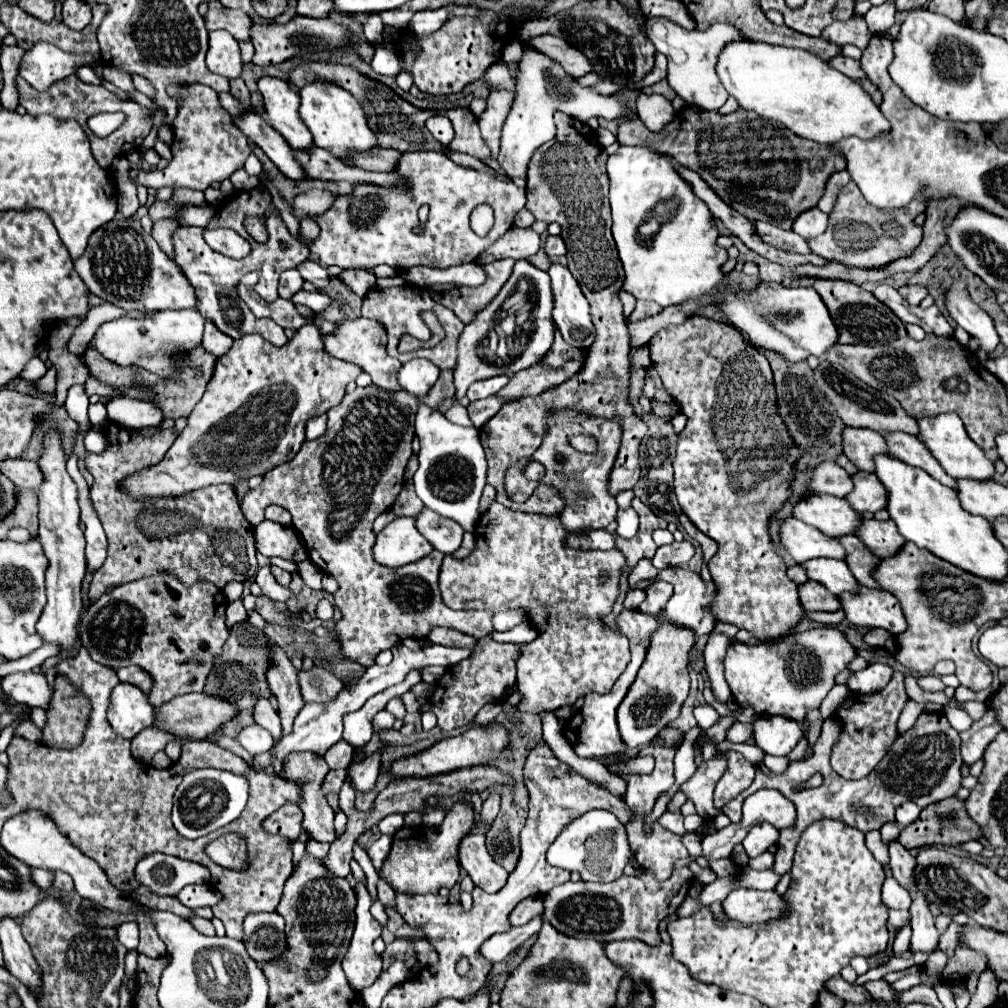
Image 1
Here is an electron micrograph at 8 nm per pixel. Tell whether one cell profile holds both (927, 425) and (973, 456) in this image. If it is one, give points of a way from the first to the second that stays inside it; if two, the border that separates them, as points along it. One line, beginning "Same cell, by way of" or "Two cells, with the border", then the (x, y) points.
Same cell, by way of (928, 428), (953, 447)

